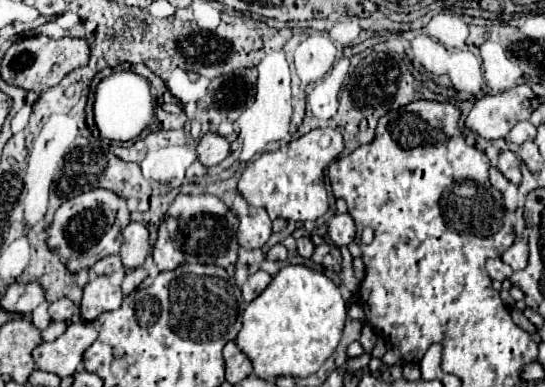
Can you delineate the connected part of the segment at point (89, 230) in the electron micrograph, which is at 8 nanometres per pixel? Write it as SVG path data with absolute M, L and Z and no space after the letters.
M95 189L75 199L69 199L55 211L53 225L49 225L49 239L47 245L59 255L65 267L75 273L79 269L91 267L95 261L107 255L119 253L119 233L129 223L129 209L123 197L115 195L107 189Z

